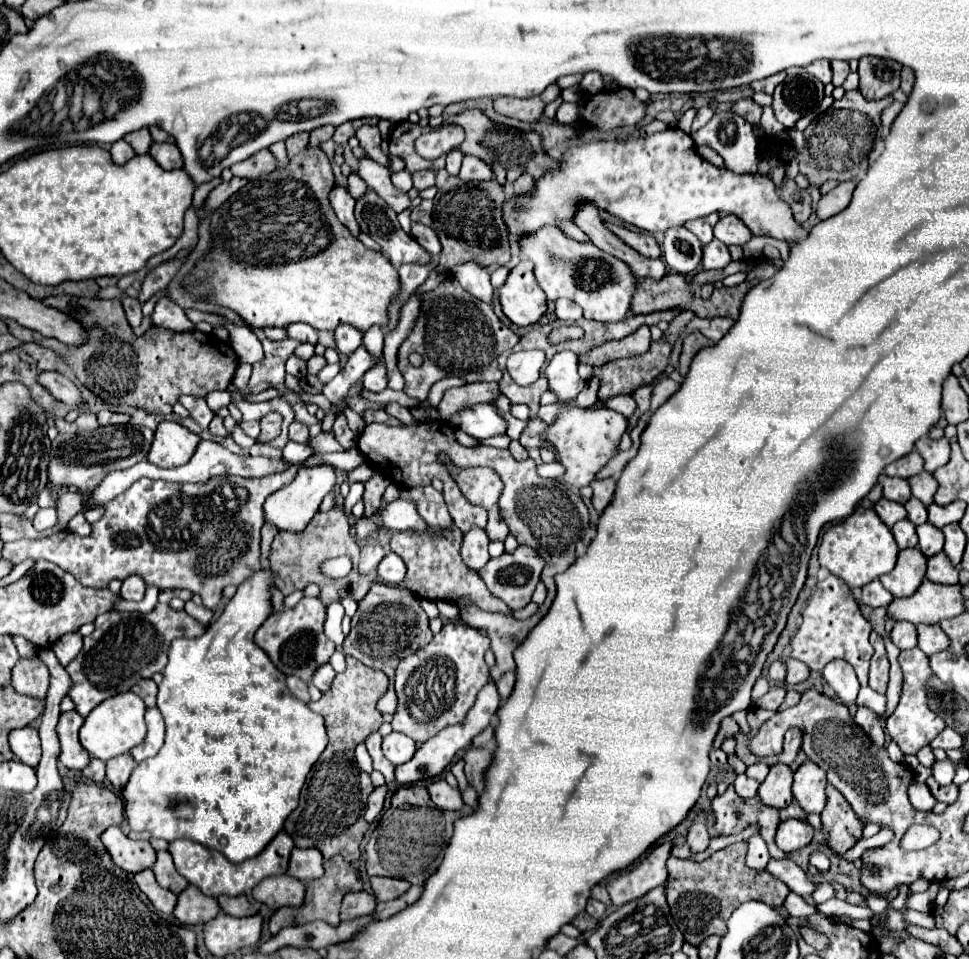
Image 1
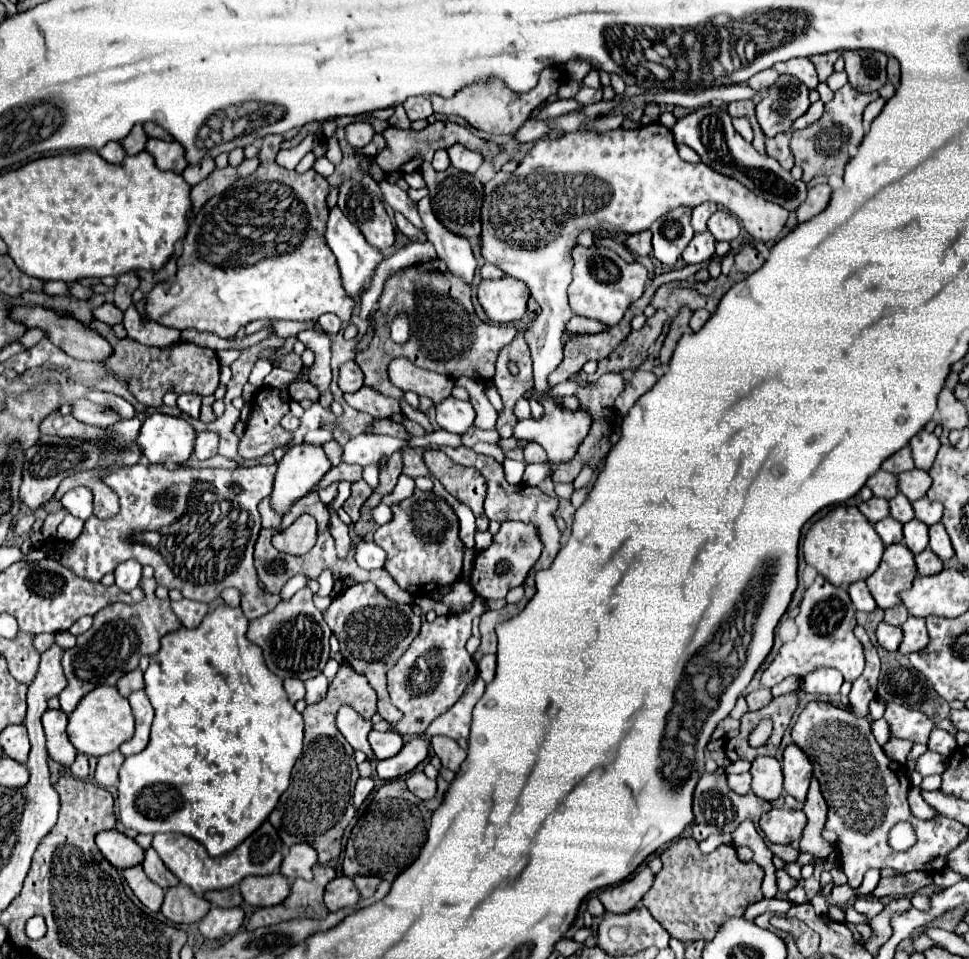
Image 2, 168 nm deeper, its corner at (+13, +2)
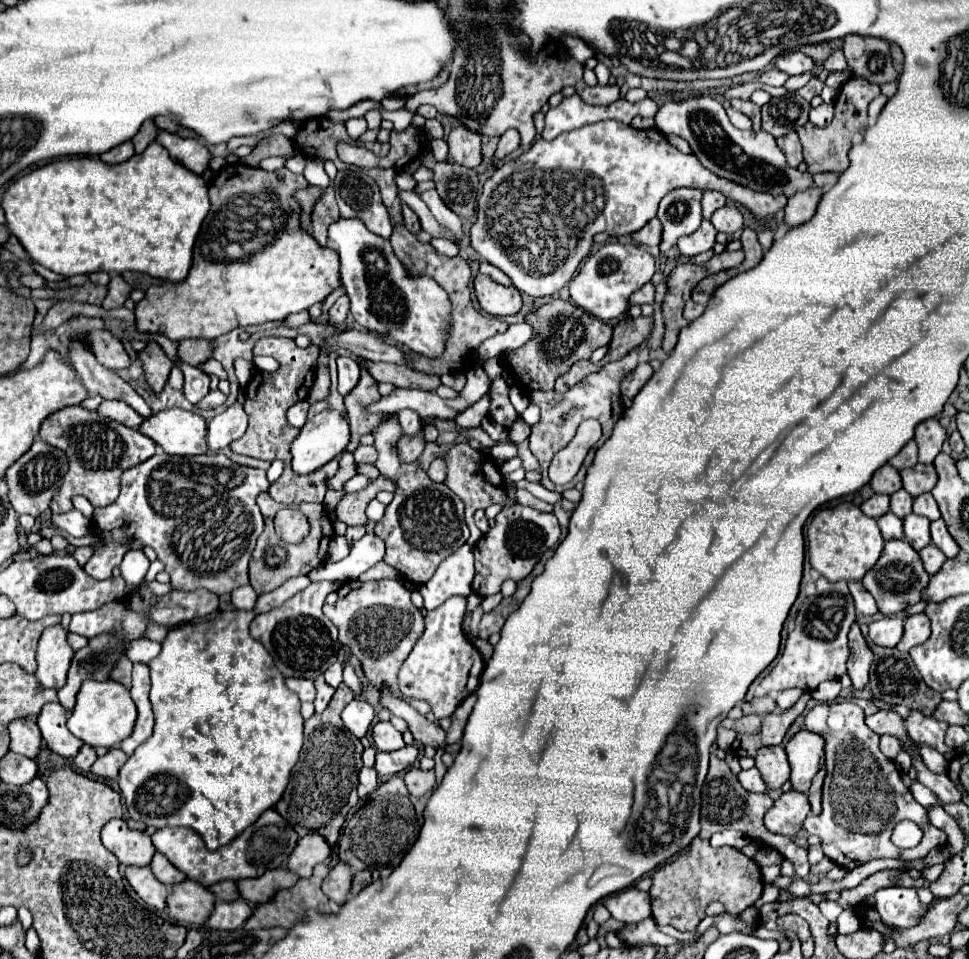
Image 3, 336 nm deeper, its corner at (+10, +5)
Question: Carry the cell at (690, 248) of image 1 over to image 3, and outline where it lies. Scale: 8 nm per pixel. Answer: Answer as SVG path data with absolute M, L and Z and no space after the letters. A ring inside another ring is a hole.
M674 189L662 201L658 209L658 219L662 223L662 243L660 251L672 249L680 237L686 237L698 229L702 223L700 209L702 191L698 189Z

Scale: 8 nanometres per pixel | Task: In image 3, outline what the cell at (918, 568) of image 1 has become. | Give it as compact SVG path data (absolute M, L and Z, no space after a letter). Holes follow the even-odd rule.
M894 539L884 545L884 551L878 563L864 575L862 585L876 599L880 613L894 615L894 613L900 613L906 605L914 605L920 601L920 593L928 585L928 579L930 575L924 571L920 555L910 547L910 543L904 539L898 539L898 541Z

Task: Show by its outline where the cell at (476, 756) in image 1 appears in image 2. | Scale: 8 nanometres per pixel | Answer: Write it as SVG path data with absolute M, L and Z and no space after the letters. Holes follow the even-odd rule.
M433 736L433 738L431 738L431 748L433 748L433 752L439 756L441 764L447 766L447 768L453 770L453 772L459 770L461 762L463 762L465 756L467 756L465 750L459 748L457 742L451 740L451 738L447 738L447 736Z

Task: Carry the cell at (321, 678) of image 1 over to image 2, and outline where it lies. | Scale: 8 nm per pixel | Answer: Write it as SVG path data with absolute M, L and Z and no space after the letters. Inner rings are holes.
M319 674L319 676L311 678L311 680L307 680L305 682L305 688L307 688L305 702L307 704L317 704L317 702L321 702L325 698L327 688L329 688L329 680L323 674Z

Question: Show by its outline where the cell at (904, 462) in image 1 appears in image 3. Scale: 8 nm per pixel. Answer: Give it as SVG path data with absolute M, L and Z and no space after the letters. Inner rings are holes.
M910 441L906 447L902 447L902 451L900 451L898 455L894 455L888 463L890 463L894 469L898 469L898 471L908 469L908 467L914 467L914 465L918 463L916 453L918 453L918 445L916 445L916 441Z

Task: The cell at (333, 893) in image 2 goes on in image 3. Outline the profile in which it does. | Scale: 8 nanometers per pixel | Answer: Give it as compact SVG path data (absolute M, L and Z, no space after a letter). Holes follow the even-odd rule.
M338 863L338 865L328 873L328 877L324 879L322 891L324 891L326 897L332 899L334 903L344 905L344 903L346 903L346 897L348 897L348 893L350 893L350 885L352 885L352 871L350 871L350 867L344 865L344 863Z

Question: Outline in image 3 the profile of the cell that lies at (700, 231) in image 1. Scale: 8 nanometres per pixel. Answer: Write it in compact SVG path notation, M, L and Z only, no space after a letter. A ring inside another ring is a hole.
M706 191L704 197L702 197L702 217L704 219L710 219L712 213L720 207L726 205L726 197L718 191Z

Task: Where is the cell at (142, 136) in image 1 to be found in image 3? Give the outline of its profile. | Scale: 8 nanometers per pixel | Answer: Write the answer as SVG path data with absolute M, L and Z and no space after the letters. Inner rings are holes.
M144 121L144 123L142 123L142 129L140 129L140 131L134 135L134 139L132 139L136 153L142 153L142 151L156 139L156 133L158 133L158 129L156 129L154 121Z

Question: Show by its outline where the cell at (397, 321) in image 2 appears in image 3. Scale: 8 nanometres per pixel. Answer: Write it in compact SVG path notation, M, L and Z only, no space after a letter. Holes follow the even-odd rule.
M338 219L330 225L328 239L340 255L340 275L356 323L372 333L388 333L396 343L402 343L414 353L426 357L442 355L450 327L446 291L430 277L408 277L390 241L368 231L358 219Z

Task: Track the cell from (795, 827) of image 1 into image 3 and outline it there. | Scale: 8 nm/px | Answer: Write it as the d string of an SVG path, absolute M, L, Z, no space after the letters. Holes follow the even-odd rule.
M788 791L772 805L772 809L764 817L764 825L770 833L794 837L800 829L804 819L810 815L810 803L804 793Z

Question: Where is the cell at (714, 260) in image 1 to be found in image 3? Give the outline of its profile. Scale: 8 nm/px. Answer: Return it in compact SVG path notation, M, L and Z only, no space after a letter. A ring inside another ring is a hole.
M702 221L700 229L688 237L682 237L678 241L678 249L684 257L694 257L698 253L704 253L712 249L716 243L716 229L710 221Z

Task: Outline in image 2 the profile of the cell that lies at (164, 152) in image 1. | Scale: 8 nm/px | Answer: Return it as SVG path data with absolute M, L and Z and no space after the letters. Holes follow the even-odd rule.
M149 138L145 150L153 154L157 166L161 170L171 170L171 172L181 174L187 168L185 148L179 142L165 142L159 138Z

